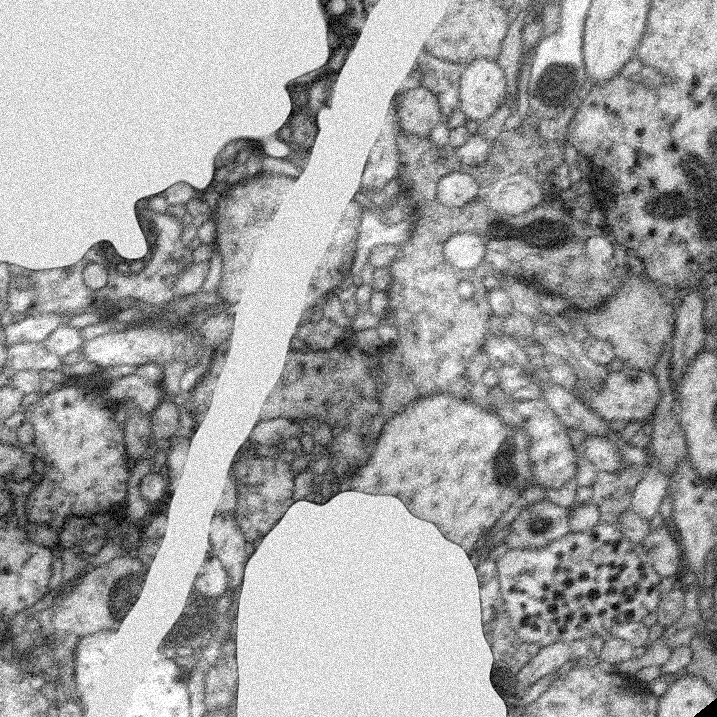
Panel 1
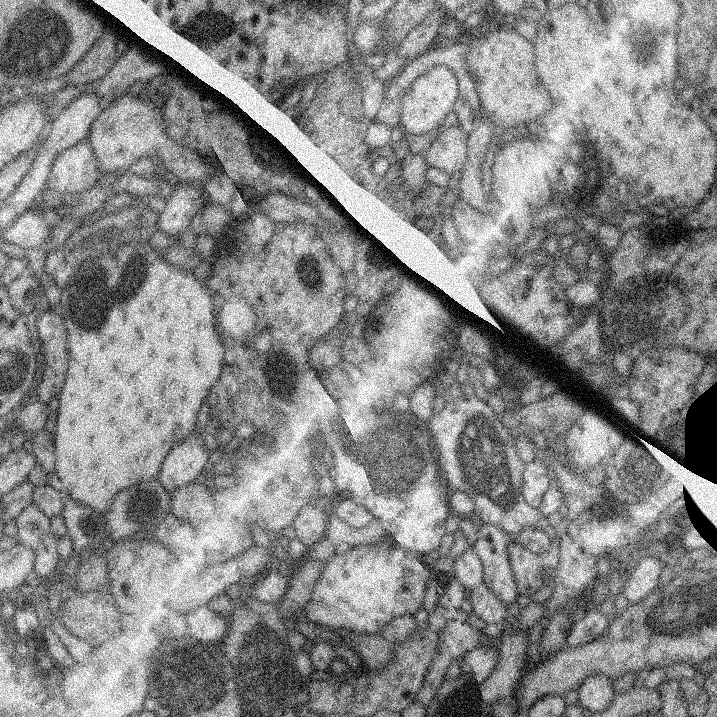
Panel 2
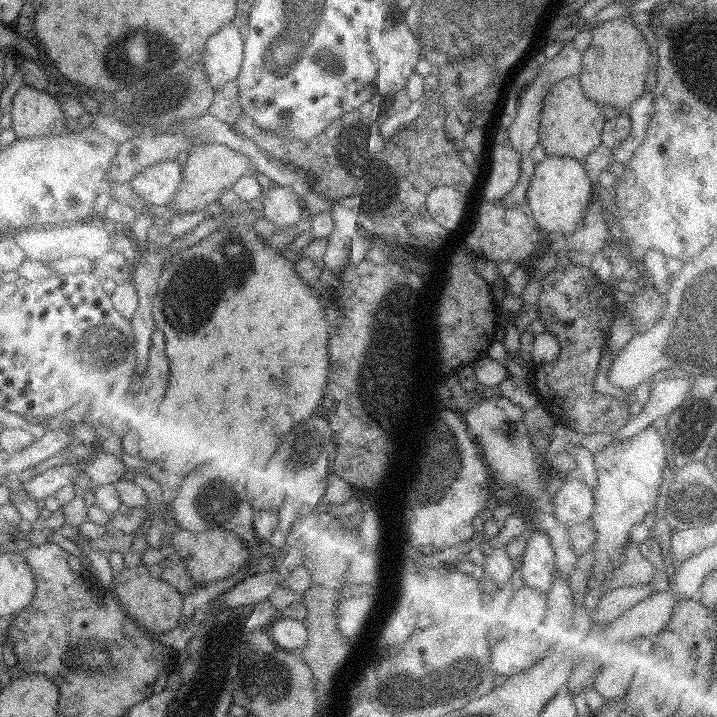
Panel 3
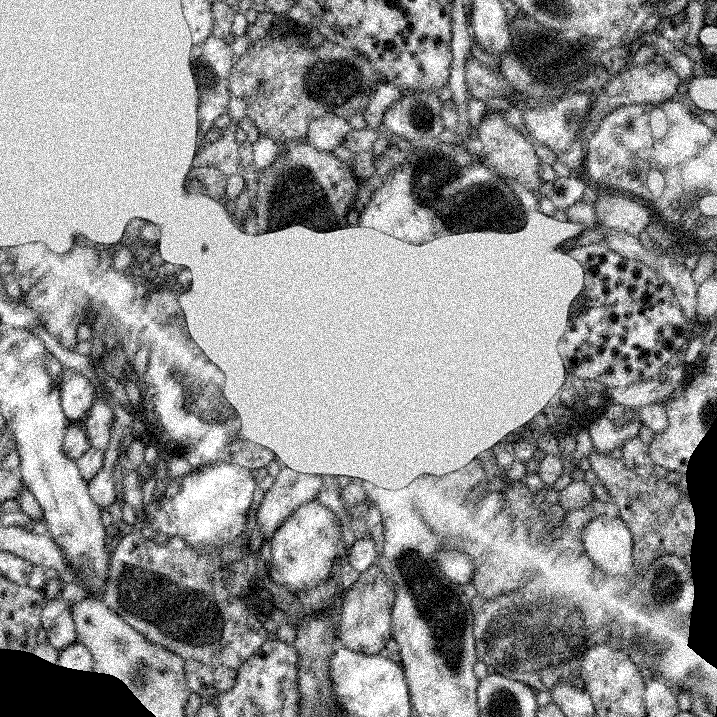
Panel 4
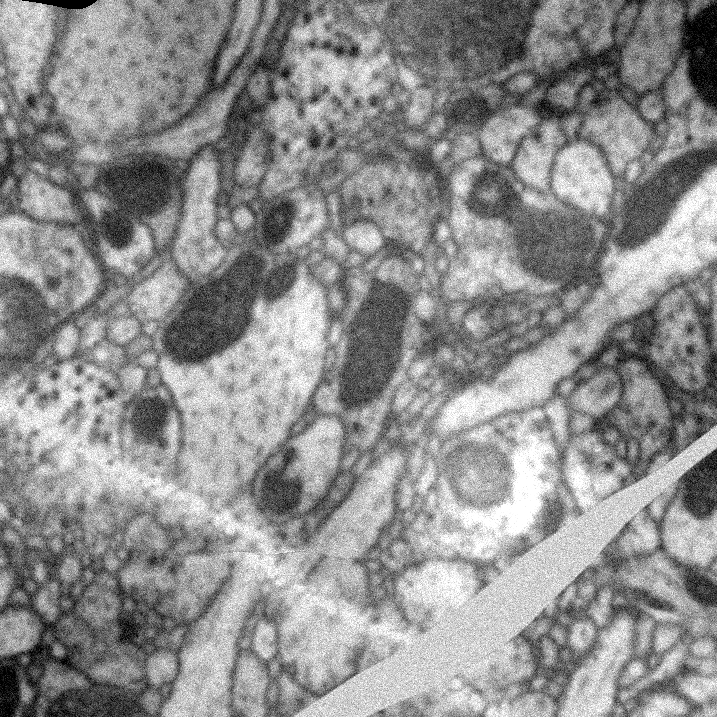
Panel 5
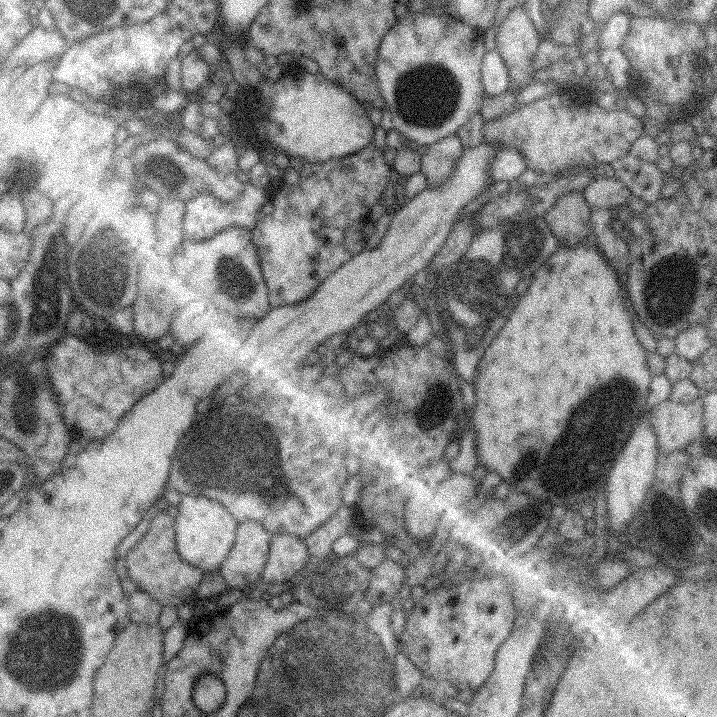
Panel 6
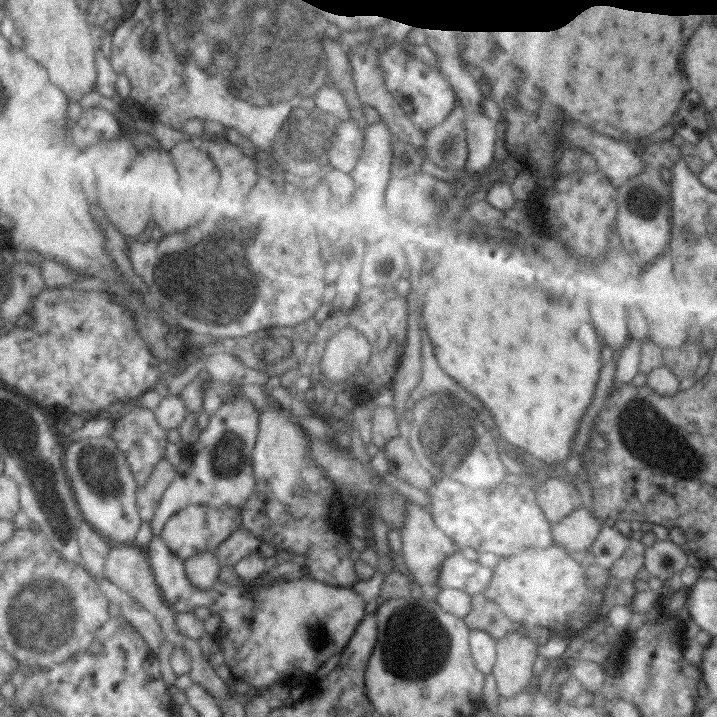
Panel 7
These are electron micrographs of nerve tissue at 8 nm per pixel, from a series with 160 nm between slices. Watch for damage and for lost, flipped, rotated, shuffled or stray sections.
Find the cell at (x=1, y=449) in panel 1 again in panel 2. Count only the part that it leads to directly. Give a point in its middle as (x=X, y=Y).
(x=376, y=653)

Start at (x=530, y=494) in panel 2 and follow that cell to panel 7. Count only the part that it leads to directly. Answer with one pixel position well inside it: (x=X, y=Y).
(x=197, y=528)

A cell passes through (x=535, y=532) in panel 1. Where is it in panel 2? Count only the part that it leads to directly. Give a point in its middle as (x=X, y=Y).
(x=53, y=332)

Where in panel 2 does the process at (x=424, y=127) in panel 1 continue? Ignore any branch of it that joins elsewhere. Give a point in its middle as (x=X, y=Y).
(x=447, y=152)

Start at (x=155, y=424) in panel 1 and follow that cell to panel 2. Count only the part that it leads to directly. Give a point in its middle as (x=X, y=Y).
(x=310, y=525)

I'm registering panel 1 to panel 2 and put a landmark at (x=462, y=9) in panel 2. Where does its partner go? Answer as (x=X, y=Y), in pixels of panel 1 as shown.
(x=522, y=7)

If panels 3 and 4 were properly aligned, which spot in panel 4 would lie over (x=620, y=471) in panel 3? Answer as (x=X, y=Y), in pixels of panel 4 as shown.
(x=37, y=362)

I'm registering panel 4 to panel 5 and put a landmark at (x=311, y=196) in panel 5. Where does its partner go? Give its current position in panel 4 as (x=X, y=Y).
(x=381, y=73)

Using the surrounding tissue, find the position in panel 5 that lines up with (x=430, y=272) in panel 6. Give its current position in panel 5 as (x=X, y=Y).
(x=376, y=438)

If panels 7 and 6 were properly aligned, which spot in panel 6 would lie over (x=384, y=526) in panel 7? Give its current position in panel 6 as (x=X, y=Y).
(x=403, y=217)

